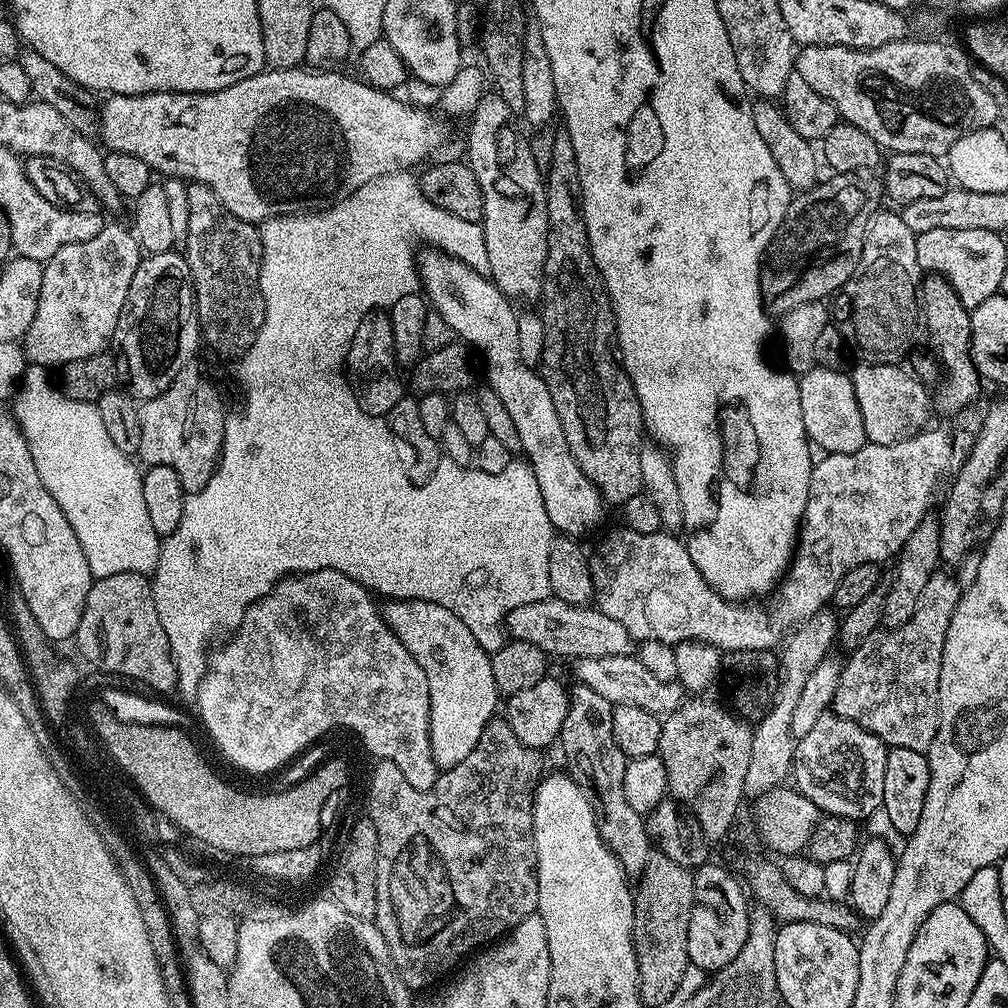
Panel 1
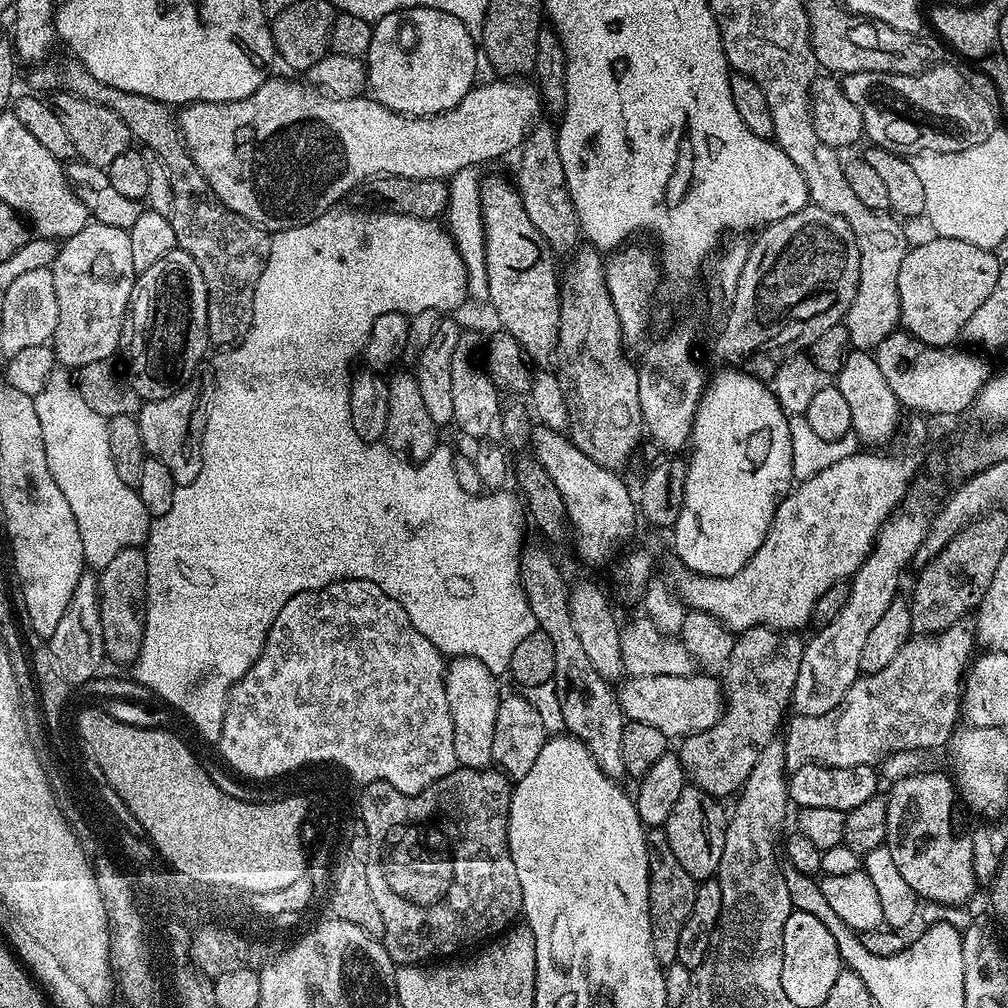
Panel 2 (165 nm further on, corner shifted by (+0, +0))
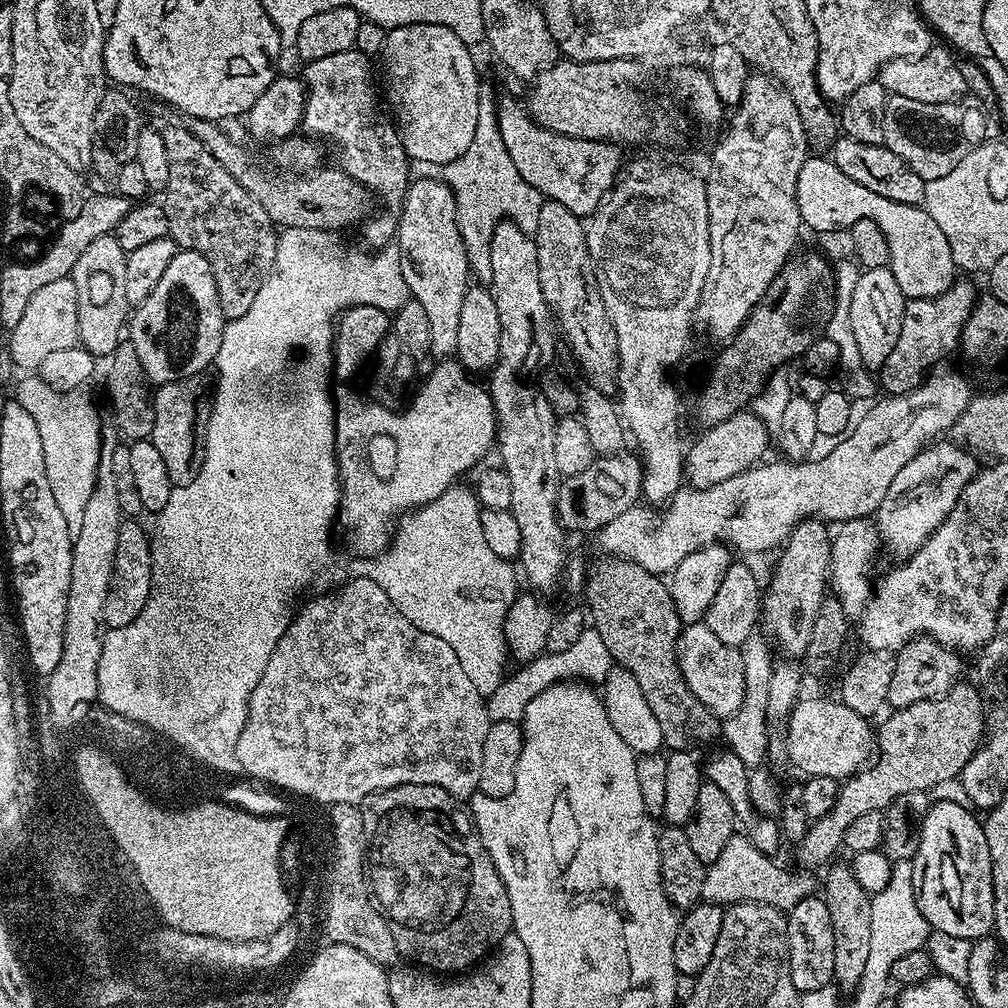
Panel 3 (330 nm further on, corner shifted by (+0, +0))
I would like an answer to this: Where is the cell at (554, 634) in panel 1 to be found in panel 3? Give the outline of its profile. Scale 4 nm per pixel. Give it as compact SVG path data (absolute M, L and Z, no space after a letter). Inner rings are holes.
M704 623L684 624L676 640L676 661L690 694L718 718L732 716L742 706L744 694L742 658L739 648L726 646Z

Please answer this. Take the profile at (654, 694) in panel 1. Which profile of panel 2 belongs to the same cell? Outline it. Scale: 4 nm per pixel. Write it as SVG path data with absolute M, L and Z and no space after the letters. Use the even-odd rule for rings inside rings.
M702 672L691 676L654 675L627 677L617 689L620 709L630 721L645 722L670 738L683 738L691 733L700 733L720 720L725 706L723 685L710 674Z

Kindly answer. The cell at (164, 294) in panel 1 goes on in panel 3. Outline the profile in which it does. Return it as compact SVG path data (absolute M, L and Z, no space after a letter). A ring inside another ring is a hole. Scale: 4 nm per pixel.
M177 250L166 268L166 274L162 274L158 286L154 286L150 292L150 298L135 305L130 316L130 343L134 350L138 350L138 362L142 362L142 370L149 381L156 386L169 384L187 376L201 375L205 371L203 368L211 369L215 365L218 346L222 346L225 323L210 262L206 262L206 258L197 252Z

